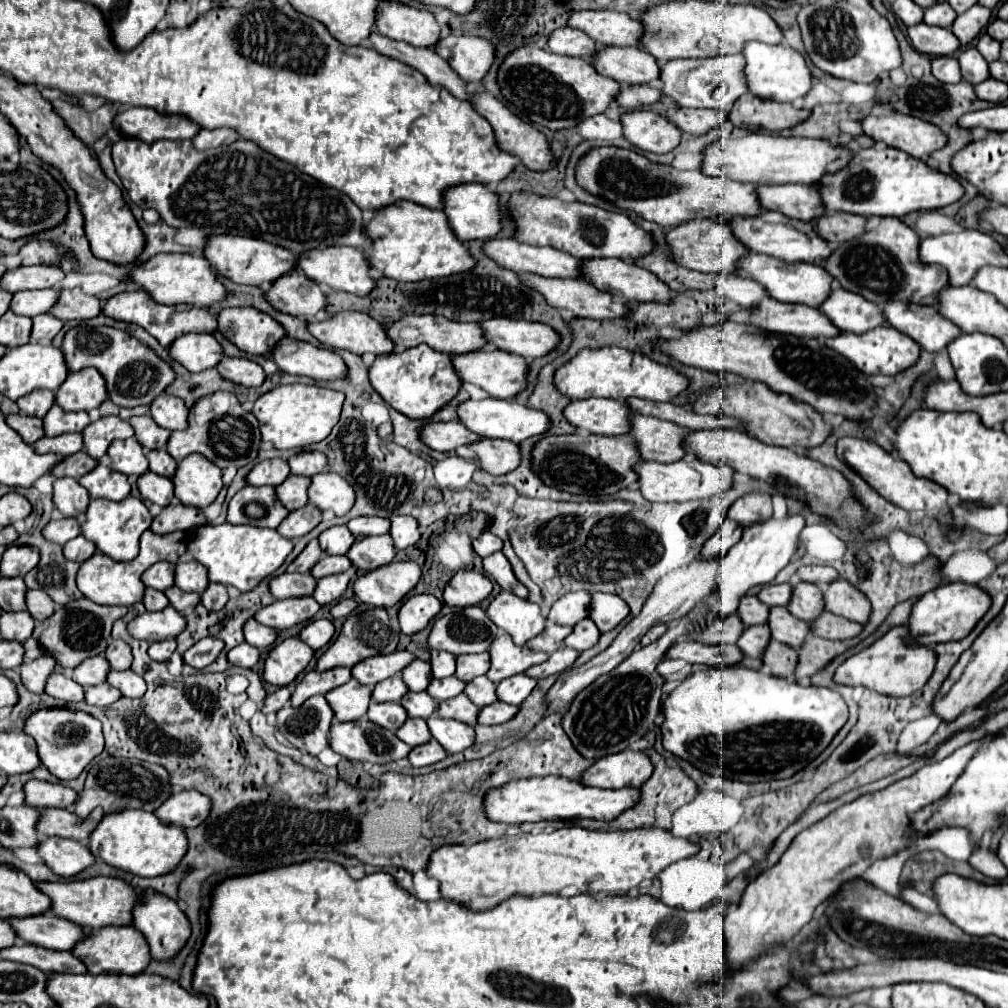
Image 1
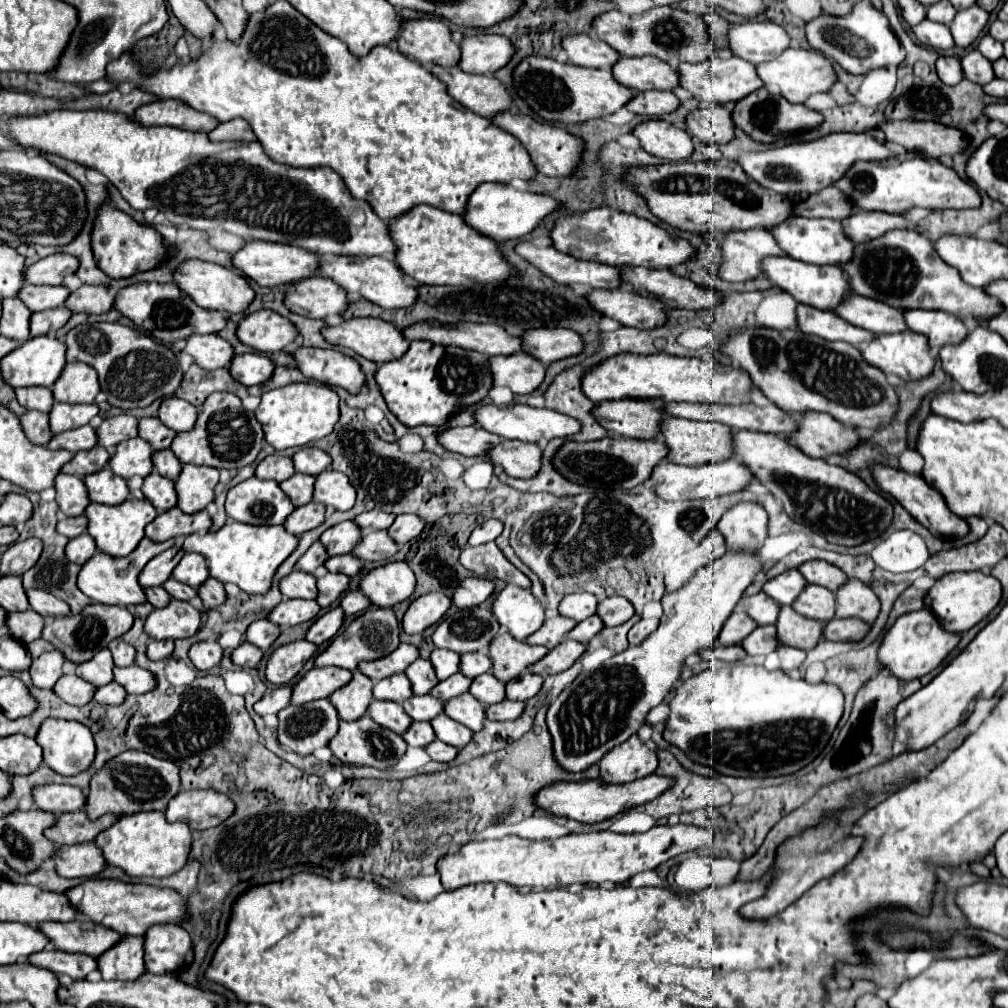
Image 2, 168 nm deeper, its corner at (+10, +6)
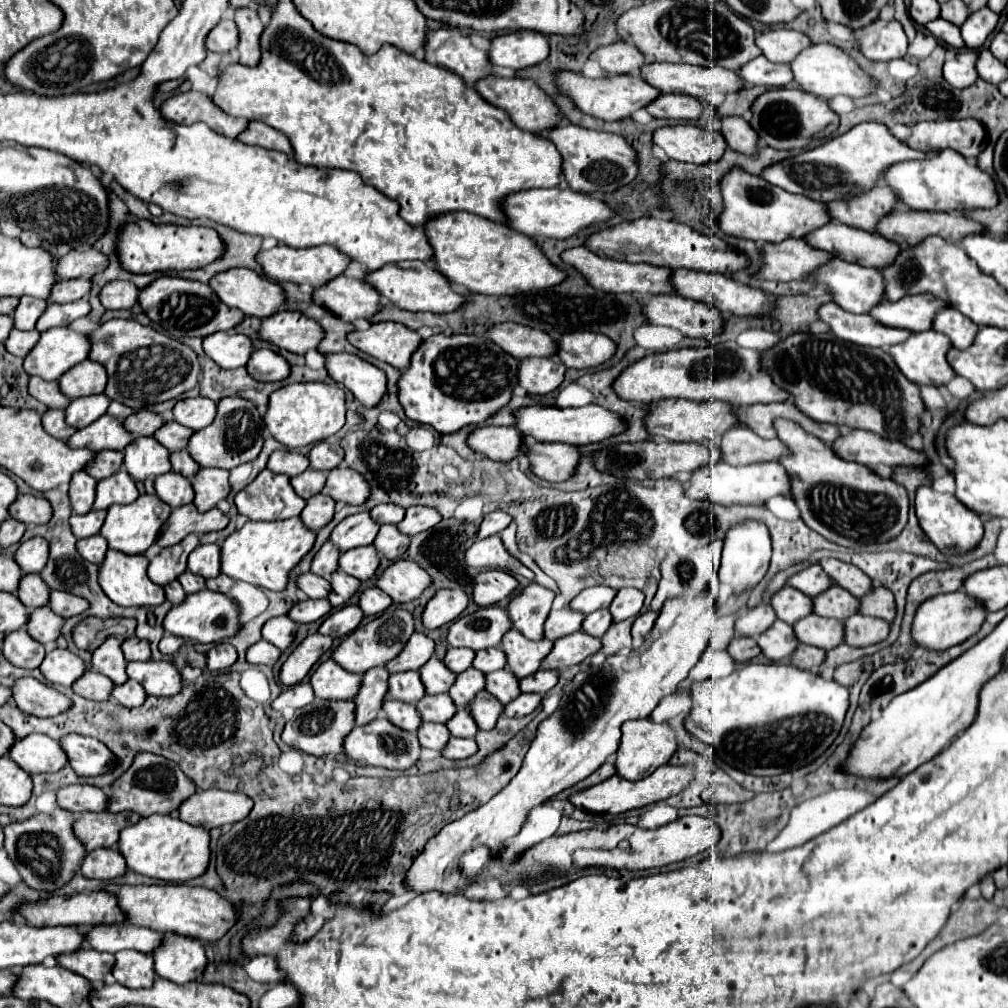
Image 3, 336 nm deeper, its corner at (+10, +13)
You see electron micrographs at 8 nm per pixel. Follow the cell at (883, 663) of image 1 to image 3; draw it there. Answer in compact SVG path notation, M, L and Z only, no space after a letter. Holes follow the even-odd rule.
M947 593L947 595L937 595L927 599L925 603L919 605L913 617L911 625L911 637L921 649L929 651L945 651L949 647L955 647L975 635L979 631L979 625L985 621L983 605L975 605L975 601L967 601L963 593Z

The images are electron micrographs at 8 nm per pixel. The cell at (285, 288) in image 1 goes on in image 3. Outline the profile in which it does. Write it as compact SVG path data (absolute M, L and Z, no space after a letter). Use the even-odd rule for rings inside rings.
M351 260L342 275L313 291L313 303L329 309L347 323L357 317L371 317L379 311L381 301L379 293L371 285L363 283L367 272L368 267L365 264Z

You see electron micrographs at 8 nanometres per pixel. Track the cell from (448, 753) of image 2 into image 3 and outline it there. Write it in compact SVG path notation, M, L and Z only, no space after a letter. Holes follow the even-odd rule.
M451 737L449 743L443 749L443 757L447 757L447 759L467 759L475 753L475 749L477 749L477 745L475 745L473 739Z

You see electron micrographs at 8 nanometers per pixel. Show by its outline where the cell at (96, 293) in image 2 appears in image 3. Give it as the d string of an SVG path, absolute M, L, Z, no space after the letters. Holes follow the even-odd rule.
M109 281L99 293L105 309L131 309L137 303L139 289L129 281Z

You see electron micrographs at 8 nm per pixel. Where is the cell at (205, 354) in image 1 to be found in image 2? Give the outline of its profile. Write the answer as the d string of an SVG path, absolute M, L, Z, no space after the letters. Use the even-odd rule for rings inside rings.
M195 334L187 340L185 352L191 354L195 358L195 362L203 368L203 370L219 370L219 368L227 368L235 356L233 346L217 336L217 334Z

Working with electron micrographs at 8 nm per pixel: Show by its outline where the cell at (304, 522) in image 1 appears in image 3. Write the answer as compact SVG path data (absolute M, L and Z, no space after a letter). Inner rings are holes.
M319 493L319 495L313 495L311 499L307 499L299 517L307 529L317 531L333 519L333 513L335 513L335 501L327 495L323 497Z

